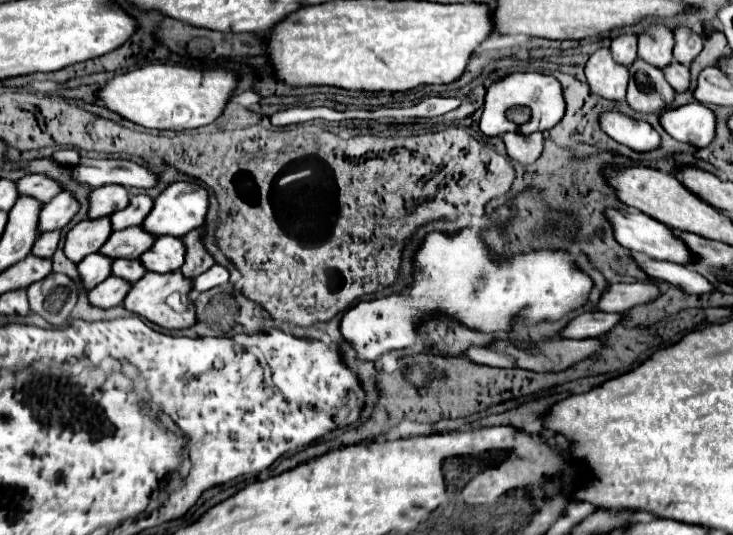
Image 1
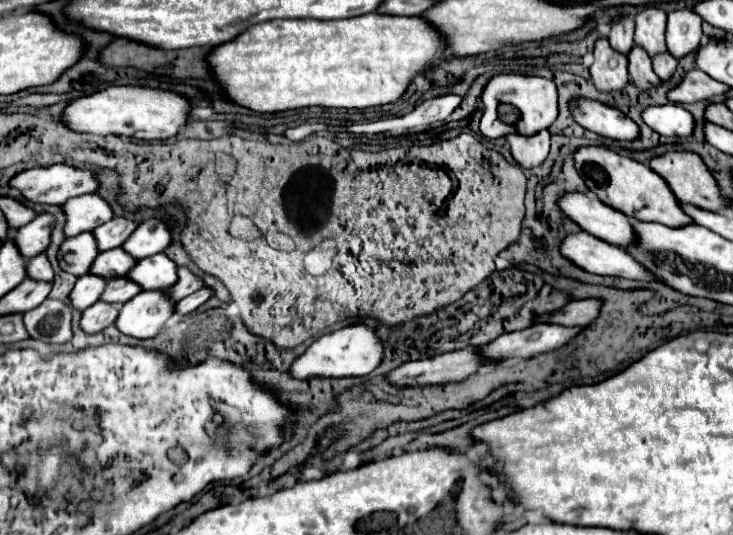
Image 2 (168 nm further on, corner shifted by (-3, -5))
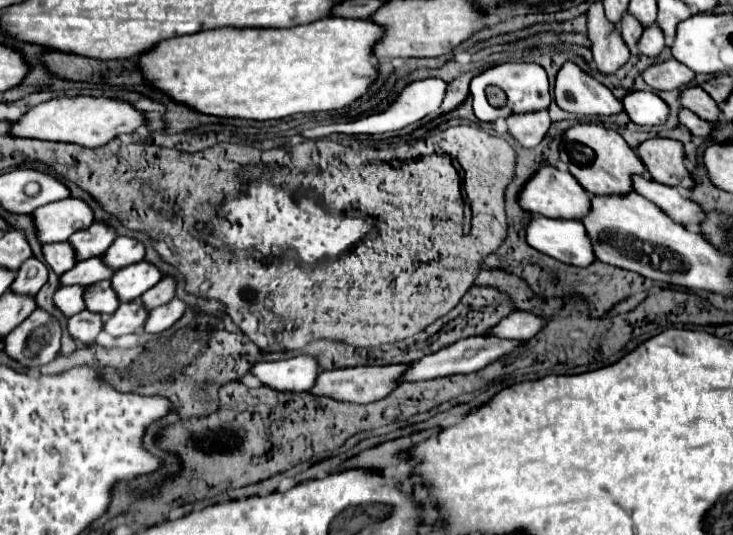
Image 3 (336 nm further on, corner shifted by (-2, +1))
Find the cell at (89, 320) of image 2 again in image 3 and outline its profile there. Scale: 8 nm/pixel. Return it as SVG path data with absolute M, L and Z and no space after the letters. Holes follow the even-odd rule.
M87 309L83 313L73 315L67 321L67 331L71 339L83 345L91 345L101 329L103 329L103 317L97 317L97 313L87 313Z

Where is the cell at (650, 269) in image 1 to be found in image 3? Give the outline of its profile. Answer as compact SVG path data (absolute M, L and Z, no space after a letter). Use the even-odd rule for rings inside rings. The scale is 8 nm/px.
M533 217L525 229L525 241L529 247L563 263L587 267L595 261L585 227L577 219Z

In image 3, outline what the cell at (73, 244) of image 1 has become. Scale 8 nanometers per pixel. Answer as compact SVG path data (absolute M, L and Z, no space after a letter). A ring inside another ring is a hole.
M49 243L49 245L43 245L43 255L45 255L47 267L53 273L57 273L57 275L69 271L77 263L69 243Z

